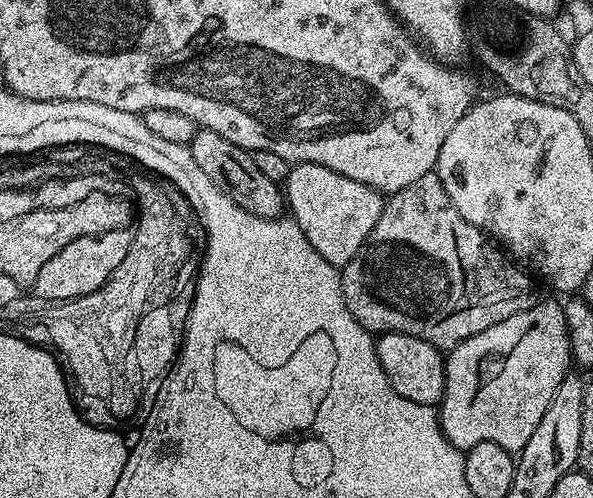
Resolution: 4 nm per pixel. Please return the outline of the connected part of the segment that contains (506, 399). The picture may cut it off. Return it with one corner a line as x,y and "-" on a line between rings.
536,302
528,310
524,310
520,314
512,314
512,318
504,318
504,322
496,322
496,326
488,326
488,330
480,330
480,334
476,334
449,349
445,362
446,385
444,386
444,394
440,405
440,423
442,432
448,438
448,442
452,442
454,448
463,450
476,446
480,442
496,442
496,446
504,446
504,450
508,450
511,454
517,454
521,452
524,446
528,446
528,438
532,438
540,418
544,418
544,410
548,410
548,402
552,402
552,394
556,394
556,386
560,386
560,382
568,375
569,368
566,367
571,367
572,364
568,330
564,322
562,304
558,302
556,304

